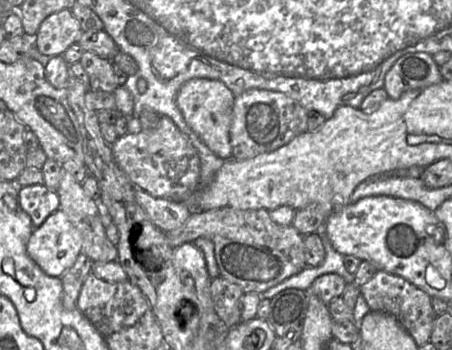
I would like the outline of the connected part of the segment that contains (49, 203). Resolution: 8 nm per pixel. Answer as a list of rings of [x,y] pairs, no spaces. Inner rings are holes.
[[[44,184],[24,186],[18,192],[21,208],[30,216],[34,227],[40,226],[48,216],[60,208],[56,190]]]

